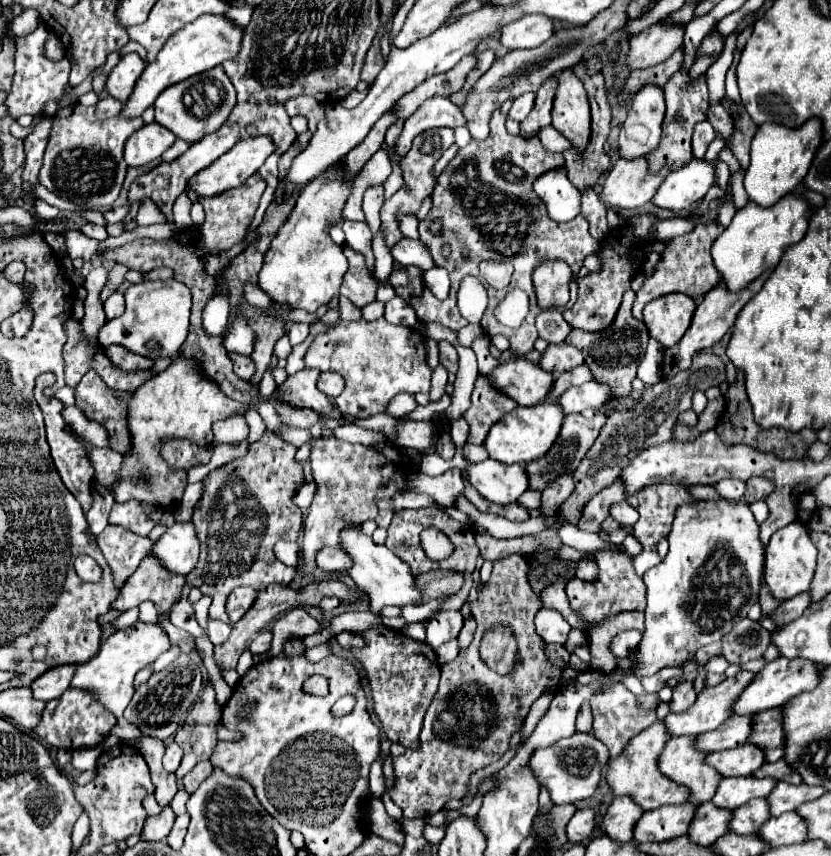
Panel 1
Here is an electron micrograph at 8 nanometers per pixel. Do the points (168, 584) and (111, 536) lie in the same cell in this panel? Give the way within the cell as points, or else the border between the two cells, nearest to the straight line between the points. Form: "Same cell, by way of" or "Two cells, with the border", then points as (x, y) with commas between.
Two cells, with the border (121, 588), (136, 572), (141, 560), (149, 554)

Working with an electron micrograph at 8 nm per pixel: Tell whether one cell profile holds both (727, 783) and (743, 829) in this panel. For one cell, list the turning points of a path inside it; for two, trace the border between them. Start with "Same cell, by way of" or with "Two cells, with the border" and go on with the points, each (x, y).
Two cells, with the border (733, 810), (737, 809), (738, 807), (744, 806), (746, 803), (748, 803), (748, 801), (751, 801), (752, 799), (767, 798)

